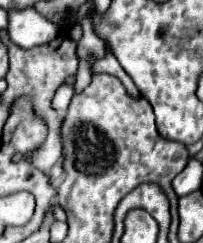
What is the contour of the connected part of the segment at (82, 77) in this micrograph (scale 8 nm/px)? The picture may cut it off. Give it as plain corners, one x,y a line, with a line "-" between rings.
92,57
80,59
80,69
78,69
78,73
76,73
76,83
74,83
74,91
76,91
76,93
80,93
80,91
84,89
84,85
90,83
90,79
92,79
92,75
90,75
90,65
92,65
92,63
94,63

